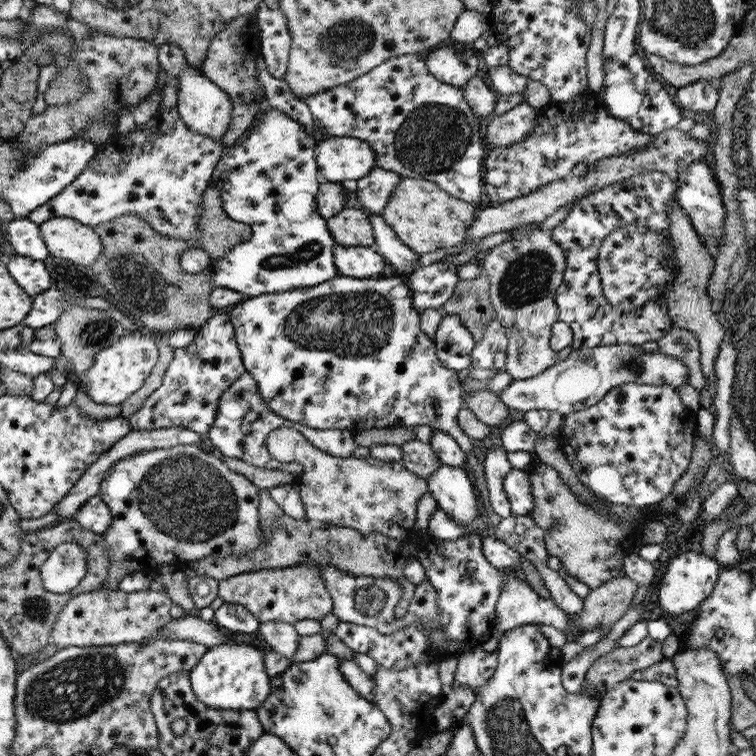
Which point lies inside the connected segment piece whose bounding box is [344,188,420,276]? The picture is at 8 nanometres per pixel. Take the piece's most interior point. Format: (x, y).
(388, 244)

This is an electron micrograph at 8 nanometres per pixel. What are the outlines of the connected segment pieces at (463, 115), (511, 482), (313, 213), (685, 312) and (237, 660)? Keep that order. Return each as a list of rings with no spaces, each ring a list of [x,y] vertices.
[[[404,54],[389,58],[346,85],[302,101],[310,107],[322,134],[353,136],[367,142],[376,154],[376,167],[394,171],[404,178],[435,182],[442,190],[476,207],[483,193],[484,156],[487,153],[483,124],[466,103],[461,88],[444,84],[429,73],[422,54]]]
[[[513,469],[506,475],[503,488],[508,496],[514,515],[528,515],[534,509],[534,496],[532,495],[530,475],[524,469]]]
[[[271,106],[267,109],[258,122],[254,122],[254,129],[242,143],[225,149],[213,176],[226,214],[233,220],[248,224],[252,234],[248,241],[232,247],[218,261],[212,261],[203,275],[214,282],[214,287],[236,290],[246,298],[321,285],[339,274],[334,262],[334,246],[338,244],[329,230],[328,221],[320,215],[315,199],[323,181],[317,162],[318,140],[310,136],[302,122],[289,114]]]
[[[677,201],[668,203],[668,220],[670,220],[669,233],[674,238],[676,262],[680,266],[680,273],[668,293],[668,316],[675,326],[691,330],[696,336],[700,348],[700,366],[702,366],[702,372],[707,381],[711,400],[714,400],[714,392],[716,392],[714,362],[720,352],[721,344],[728,339],[726,328],[718,321],[716,312],[712,310],[712,301],[707,294],[707,286],[715,266],[714,255],[706,249],[700,235],[696,233],[694,226],[690,223],[690,218],[687,217]]]
[[[243,640],[228,641],[209,648],[205,656],[188,672],[192,692],[206,707],[217,710],[252,710],[263,706],[272,692],[271,676],[266,670],[264,651]]]

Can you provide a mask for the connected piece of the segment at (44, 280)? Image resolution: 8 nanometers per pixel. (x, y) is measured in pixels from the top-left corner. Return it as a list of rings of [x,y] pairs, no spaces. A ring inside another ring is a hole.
[[[14,254],[12,258],[5,259],[5,265],[10,266],[9,273],[14,274],[14,278],[22,282],[22,286],[26,286],[26,293],[32,298],[52,288],[52,278],[48,276],[48,270],[41,260]]]

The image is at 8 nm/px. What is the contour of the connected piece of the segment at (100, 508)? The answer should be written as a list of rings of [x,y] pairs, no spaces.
[[[99,496],[90,498],[80,506],[78,512],[72,517],[82,528],[101,535],[106,533],[112,524],[113,515],[108,504]]]

